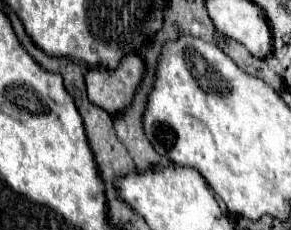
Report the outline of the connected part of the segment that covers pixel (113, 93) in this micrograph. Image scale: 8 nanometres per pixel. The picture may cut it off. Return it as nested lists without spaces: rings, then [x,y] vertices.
[[[127,54],[117,68],[97,66],[85,74],[87,96],[99,108],[109,114],[123,112],[133,100],[143,76],[143,60],[135,54]]]

